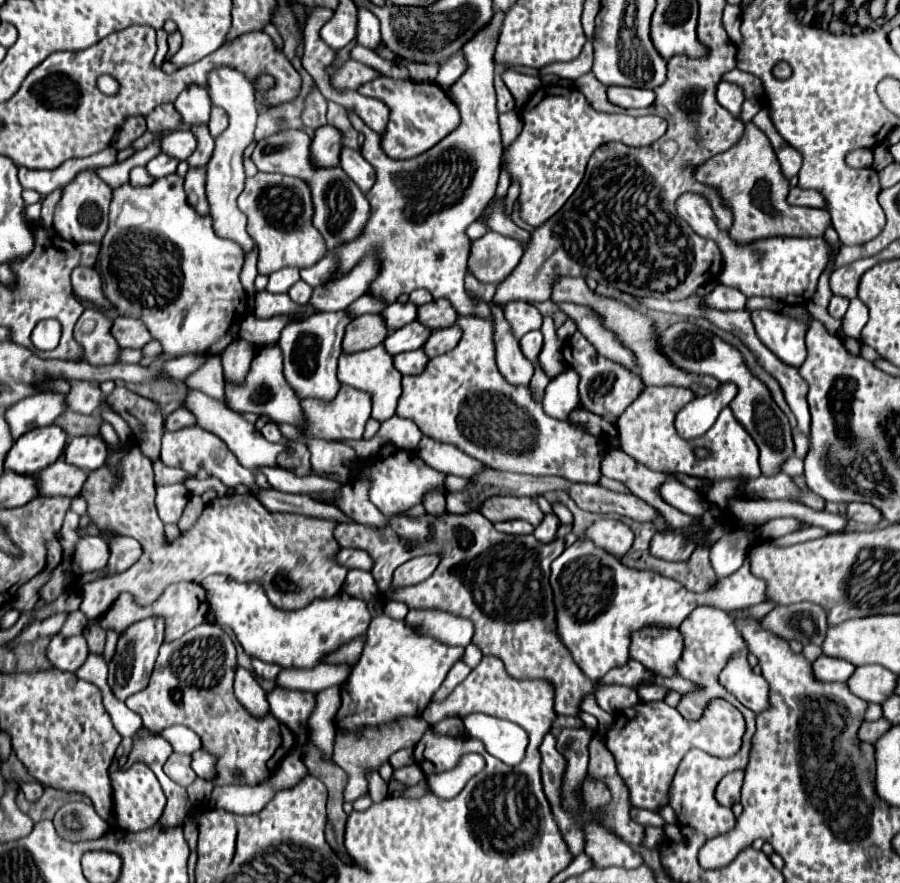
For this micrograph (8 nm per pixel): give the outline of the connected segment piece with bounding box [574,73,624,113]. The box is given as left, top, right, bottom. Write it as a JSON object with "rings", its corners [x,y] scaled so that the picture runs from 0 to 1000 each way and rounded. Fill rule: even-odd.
{"rings":[[[651,83],[644,89],[640,89],[638,99],[642,99],[651,108],[651,112],[662,121],[663,126],[676,126],[676,128],[689,128],[689,126],[693,126],[691,121],[687,121],[687,119],[676,114],[671,96],[658,83]]]}

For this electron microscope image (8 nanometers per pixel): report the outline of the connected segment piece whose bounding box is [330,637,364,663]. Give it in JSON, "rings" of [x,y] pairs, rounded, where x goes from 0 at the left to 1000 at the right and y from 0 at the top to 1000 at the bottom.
{"rings":[[[404,721],[396,724],[396,728],[389,728],[389,733],[380,733],[380,737],[376,737],[376,742],[367,746],[367,751],[380,751],[380,746],[389,746],[389,751],[396,751],[400,746],[402,733],[404,733]]]}

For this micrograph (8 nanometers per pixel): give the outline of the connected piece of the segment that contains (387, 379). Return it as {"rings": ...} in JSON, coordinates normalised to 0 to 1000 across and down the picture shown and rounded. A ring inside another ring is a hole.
{"rings":[[[424,391],[407,395],[407,398],[398,398],[391,402],[378,402],[376,409],[376,431],[380,436],[393,438],[398,443],[407,443],[413,447],[413,472],[420,477],[429,477],[440,468],[440,459],[442,459],[442,450],[444,450],[444,429],[447,425],[438,418],[436,413],[436,402],[431,402],[427,398]]]}

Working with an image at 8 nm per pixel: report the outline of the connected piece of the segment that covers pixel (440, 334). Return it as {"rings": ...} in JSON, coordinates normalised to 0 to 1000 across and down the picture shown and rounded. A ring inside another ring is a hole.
{"rings":[[[507,368],[496,370],[496,373],[484,373],[484,375],[480,375],[480,379],[476,382],[476,386],[469,391],[469,398],[471,398],[476,404],[491,402],[491,400],[504,395],[511,382],[513,382],[513,377],[511,377],[511,370],[507,370]]]}

